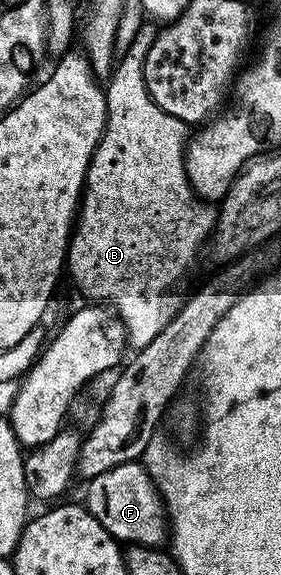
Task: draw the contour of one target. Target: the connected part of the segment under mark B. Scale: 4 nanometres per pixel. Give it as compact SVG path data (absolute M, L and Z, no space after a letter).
M145 18L137 29L137 33L131 42L131 46L123 55L120 55L118 62L114 65L110 76L109 84L106 83L104 94L106 96L106 128L103 130L102 138L98 142L97 148L90 160L90 166L87 169L87 176L84 182L84 195L81 199L80 209L77 214L75 231L72 233L71 242L67 249L67 261L65 263L67 274L71 276L76 286L89 298L90 301L101 304L110 304L119 311L119 318L126 326L128 347L134 351L140 350L149 344L165 328L165 324L172 319L175 311L180 305L178 299L170 292L171 288L184 276L189 264L194 260L199 245L206 243L206 240L214 233L215 223L218 222L218 213L216 209L207 203L204 199L197 197L187 178L187 170L184 164L186 154L186 144L189 140L188 125L177 120L175 116L165 113L155 101L149 96L148 86L144 82L144 64L145 58L152 50L156 42L156 36L159 31L158 23L150 18Z

